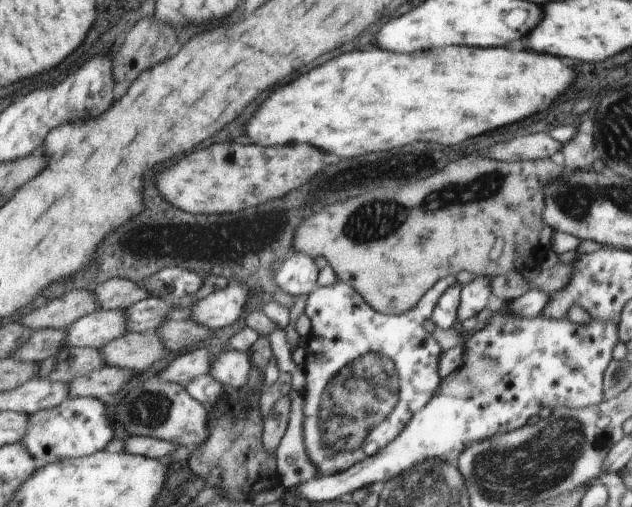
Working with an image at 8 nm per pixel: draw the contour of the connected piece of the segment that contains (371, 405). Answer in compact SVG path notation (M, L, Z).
M455 275L447 276L442 280L439 280L429 292L427 292L420 302L417 302L416 306L413 306L411 310L403 312L402 314L382 314L376 312L369 304L363 299L361 294L357 293L357 290L353 289L353 286L349 286L348 283L344 283L339 280L339 282L332 284L328 287L317 287L312 293L308 294L306 300L304 312L311 320L311 329L309 337L306 344L306 357L303 364L303 369L306 374L305 377L305 388L304 388L304 419L302 426L302 443L305 445L305 452L311 460L311 464L317 468L319 476L333 476L333 474L338 474L349 470L354 465L359 462L363 462L365 458L369 456L375 456L379 454L381 450L388 446L402 430L407 426L407 422L413 418L421 410L429 404L429 400L437 394L439 386L441 386L441 376L439 375L439 362L440 356L442 355L442 349L439 344L435 341L432 334L427 332L423 323L425 320L431 318L437 302L440 301L441 296L448 290L453 284L456 284L457 280Z

